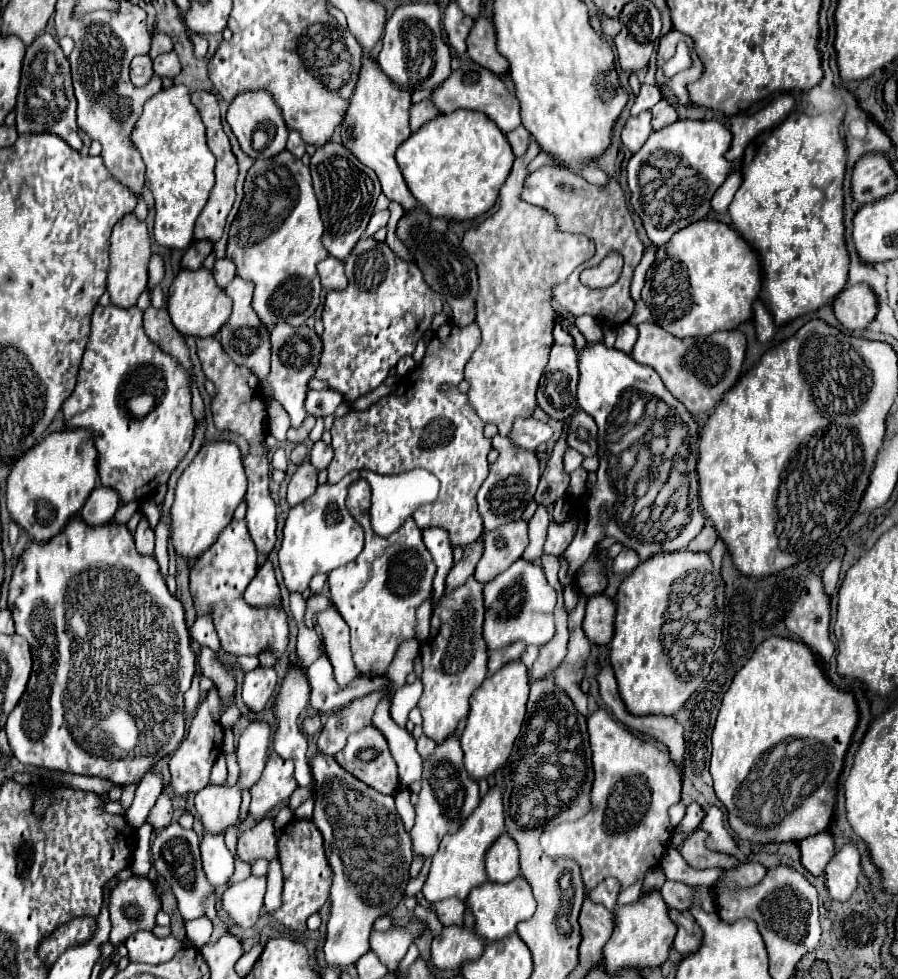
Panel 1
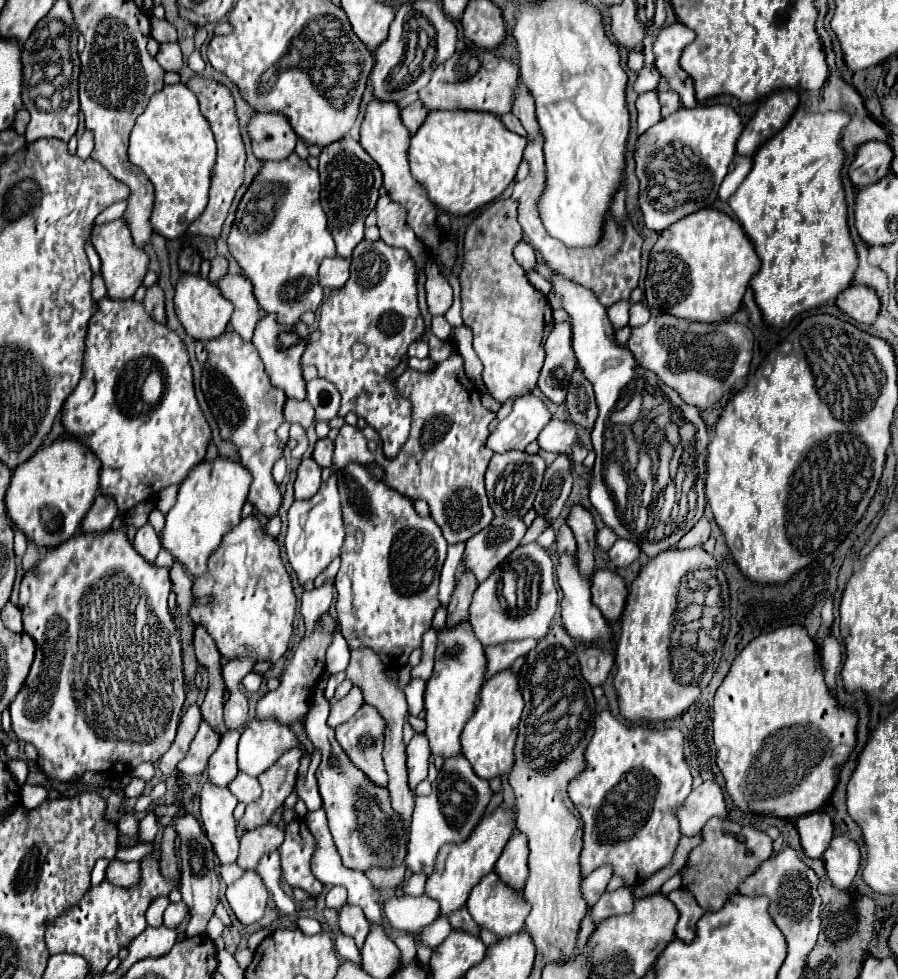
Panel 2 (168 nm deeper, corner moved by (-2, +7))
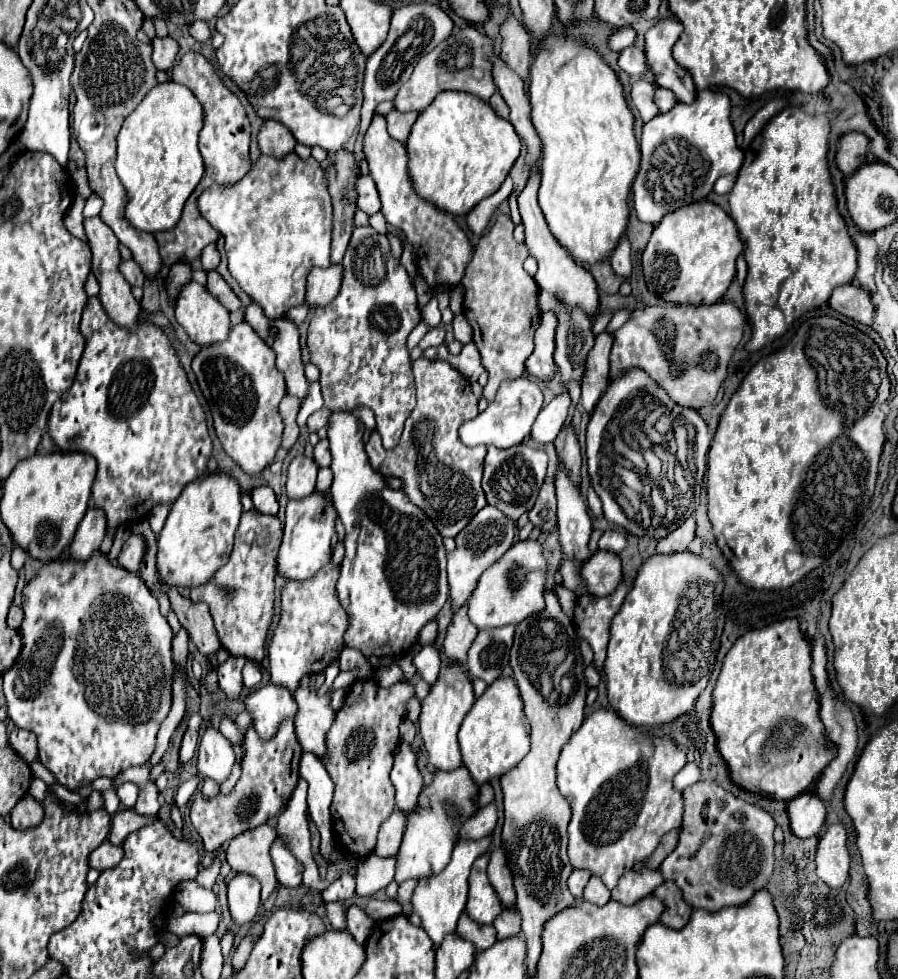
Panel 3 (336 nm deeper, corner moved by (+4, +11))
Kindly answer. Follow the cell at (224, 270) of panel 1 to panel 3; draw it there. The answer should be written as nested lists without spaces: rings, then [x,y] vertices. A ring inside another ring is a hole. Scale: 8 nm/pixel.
[[[210,243],[210,245],[206,245],[204,247],[204,251],[202,251],[202,267],[204,267],[204,271],[212,271],[212,269],[216,269],[218,267],[218,263],[220,263],[220,253],[218,253],[218,249],[216,249],[216,243]]]

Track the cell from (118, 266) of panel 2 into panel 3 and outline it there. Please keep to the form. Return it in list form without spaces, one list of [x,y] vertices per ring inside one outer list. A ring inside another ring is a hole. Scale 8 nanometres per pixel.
[[[92,217],[92,219],[84,219],[84,229],[86,229],[86,237],[88,237],[88,245],[92,249],[92,273],[98,279],[100,285],[100,301],[108,313],[108,317],[114,323],[120,323],[120,327],[126,327],[130,331],[136,331],[138,327],[138,313],[140,313],[140,303],[134,299],[130,285],[126,283],[126,279],[122,277],[122,273],[118,271],[120,265],[120,251],[118,251],[118,239],[112,235],[112,229],[100,219],[100,217]]]

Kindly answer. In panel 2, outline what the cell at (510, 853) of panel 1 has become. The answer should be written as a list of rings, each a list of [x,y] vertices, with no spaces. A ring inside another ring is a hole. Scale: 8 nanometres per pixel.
[[[520,831],[512,833],[494,871],[510,887],[516,887],[518,891],[524,887],[524,879],[528,877],[528,839],[524,839]]]

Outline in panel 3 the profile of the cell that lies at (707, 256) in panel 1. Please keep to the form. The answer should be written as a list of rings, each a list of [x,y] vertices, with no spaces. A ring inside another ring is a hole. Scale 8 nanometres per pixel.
[[[698,201],[692,205],[686,205],[678,211],[668,213],[654,229],[644,255],[642,255],[642,267],[644,267],[644,279],[652,295],[658,295],[660,299],[668,303],[678,305],[712,305],[722,299],[728,285],[734,279],[736,273],[736,259],[744,251],[744,243],[738,237],[736,225],[732,217],[716,203],[712,201]]]

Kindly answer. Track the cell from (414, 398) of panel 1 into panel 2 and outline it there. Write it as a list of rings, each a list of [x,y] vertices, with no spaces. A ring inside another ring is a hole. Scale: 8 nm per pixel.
[[[452,349],[446,361],[436,363],[426,373],[406,369],[396,379],[394,387],[398,395],[408,397],[412,403],[412,429],[404,447],[396,457],[388,459],[382,453],[382,441],[372,427],[358,429],[344,425],[334,441],[334,469],[354,461],[380,465],[386,473],[384,483],[388,483],[388,487],[410,501],[422,499],[430,505],[430,515],[448,543],[464,543],[492,521],[484,491],[484,473],[492,451],[484,447],[484,441],[490,435],[488,425],[496,419],[496,413],[482,407],[480,391],[464,375],[464,359],[456,349]]]

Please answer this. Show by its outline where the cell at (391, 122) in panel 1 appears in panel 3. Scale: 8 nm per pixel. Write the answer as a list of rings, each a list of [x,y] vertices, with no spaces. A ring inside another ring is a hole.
[[[374,117],[368,131],[364,133],[364,153],[370,167],[370,177],[376,183],[376,189],[380,193],[382,203],[382,215],[386,217],[388,225],[400,227],[408,243],[412,245],[416,253],[416,265],[422,273],[424,281],[430,285],[430,289],[436,289],[440,285],[458,285],[462,281],[462,275],[466,271],[466,263],[470,263],[472,245],[466,233],[456,225],[452,215],[440,211],[430,201],[418,197],[410,183],[410,173],[406,167],[406,147],[402,143],[396,143],[388,131],[386,131],[386,119]]]

